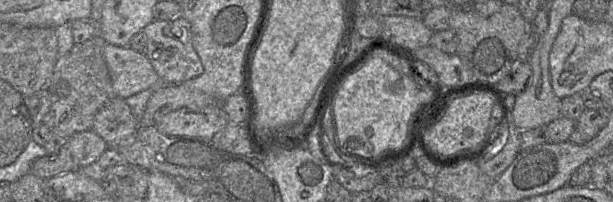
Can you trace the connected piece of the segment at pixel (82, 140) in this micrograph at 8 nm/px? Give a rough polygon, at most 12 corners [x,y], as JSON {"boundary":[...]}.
{"boundary":[[93,130],[67,146],[77,167],[97,162],[109,148]]}

